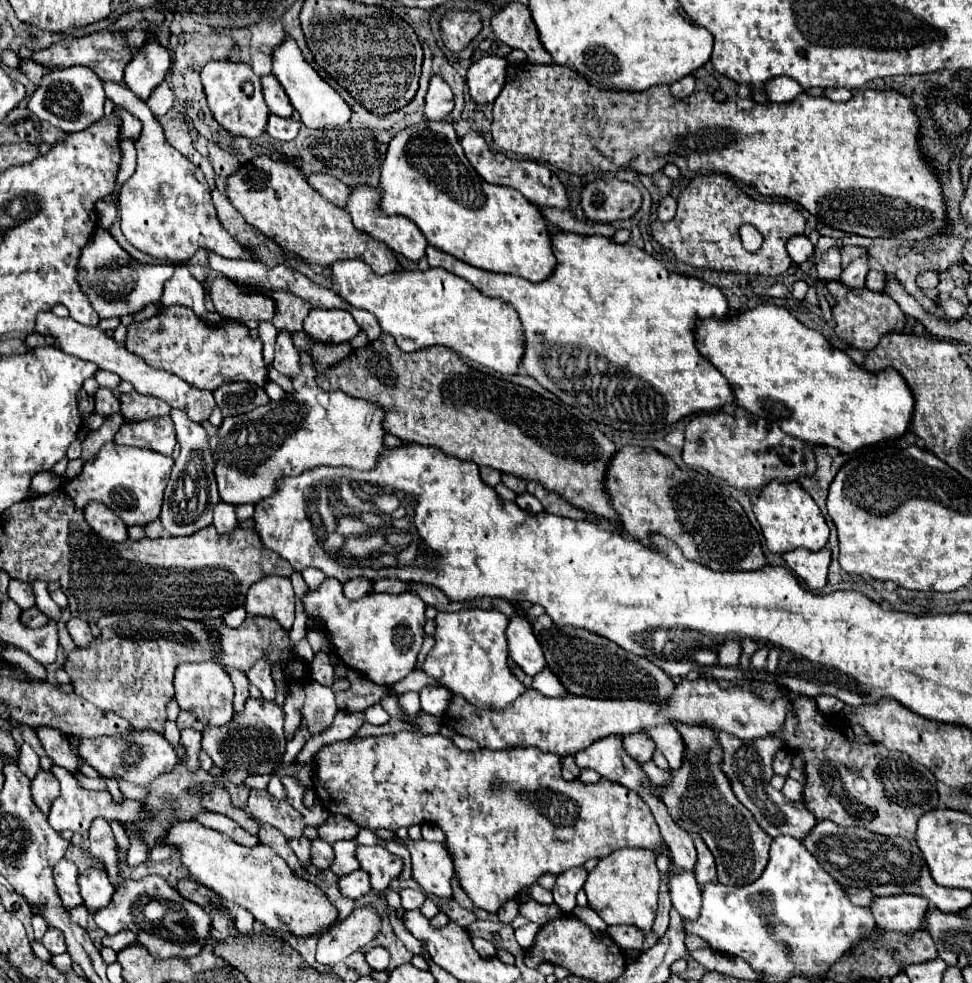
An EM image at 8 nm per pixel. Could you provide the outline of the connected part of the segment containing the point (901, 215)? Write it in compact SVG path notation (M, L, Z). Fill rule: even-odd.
M522 61L508 65L506 85L494 101L490 133L500 149L546 161L574 175L614 173L618 169L654 175L668 163L690 171L720 171L754 187L760 195L792 199L822 223L840 231L928 241L946 233L946 201L938 173L920 151L918 131L920 119L914 103L893 89L857 90L846 103L800 93L790 103L760 105L738 95L734 95L734 101L716 101L706 91L692 93L690 101L678 101L670 95L668 85L640 93L600 91L570 67Z

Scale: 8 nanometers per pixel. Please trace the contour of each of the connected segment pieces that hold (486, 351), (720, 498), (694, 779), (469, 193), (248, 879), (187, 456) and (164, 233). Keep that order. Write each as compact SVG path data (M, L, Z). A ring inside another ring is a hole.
M338 261L330 267L330 281L338 283L340 297L358 309L376 315L382 331L394 335L398 347L414 353L424 347L442 345L460 357L480 363L502 375L518 375L524 355L524 329L516 309L480 293L466 279L444 269L394 271L376 275L364 261Z
M622 447L608 465L606 491L610 495L612 507L622 519L624 529L630 533L630 537L644 545L650 545L652 533L660 533L672 543L676 543L688 559L716 571L758 571L768 563L762 553L758 533L748 521L742 505L722 491L720 481L708 473L680 469L670 457L654 449Z
M680 723L680 727L676 727L676 729L682 735L684 745L686 745L684 759L678 769L668 771L668 773L672 773L672 783L668 783L668 787L664 787L664 795L662 795L672 819L686 831L698 833L704 839L704 843L716 857L718 883L722 883L722 885L754 883L762 875L764 867L768 865L768 851L770 851L772 837L768 837L768 833L760 829L760 825L756 823L752 813L748 809L744 809L744 805L736 799L736 795L728 783L728 777L724 777L724 771L720 771L720 743L716 743L718 731L712 731L712 727L684 727L684 723Z
M434 75L430 79L426 105L424 105L424 113L428 121L400 131L388 145L388 153L382 165L382 179L380 179L382 211L386 215L408 217L418 225L418 229L422 231L422 235L430 245L472 267L492 271L492 273L518 275L532 283L540 283L548 279L556 269L556 257L550 243L552 233L548 231L548 225L540 209L534 203L528 203L528 199L524 199L518 191L500 185L490 185L484 179L480 179L480 175L466 159L460 141L456 137L456 131L448 121L452 107L454 107L452 89L442 77Z
M204 811L194 815L192 819L194 821L170 821L172 825L168 829L166 841L178 847L182 863L190 869L192 879L218 893L228 905L240 905L268 929L288 931L296 937L318 935L338 921L338 909L328 901L328 897L314 883L298 877L274 849L270 849L268 845L258 845L258 835L246 833L238 823L220 813Z
M172 409L170 417L176 427L180 455L172 467L172 475L170 475L166 493L164 493L164 505L162 505L160 519L162 519L164 529L172 537L190 537L192 533L212 523L212 509L220 501L218 487L216 487L216 475L214 475L214 459L208 447L206 429L200 423L190 421L188 415L180 409Z
M104 83L104 91L114 105L130 111L144 125L140 139L136 141L136 173L122 187L118 201L120 225L128 243L162 261L182 263L188 261L198 249L210 249L226 259L240 259L246 247L220 225L204 173L166 141L158 119L130 89L120 83Z

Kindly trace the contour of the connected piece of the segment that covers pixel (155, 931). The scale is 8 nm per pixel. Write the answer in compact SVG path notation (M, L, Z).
M148 875L138 881L120 881L114 891L112 903L96 911L94 921L108 935L130 929L136 935L136 943L144 945L156 959L188 959L192 955L198 955L202 947L212 941L212 927L208 927L212 919L208 919L208 913L200 905L178 895L176 887L158 875Z

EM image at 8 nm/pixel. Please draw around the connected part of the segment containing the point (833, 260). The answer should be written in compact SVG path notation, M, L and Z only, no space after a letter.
M830 249L826 251L818 263L816 263L816 273L820 279L824 281L838 281L842 267L840 267L840 251L838 249Z

